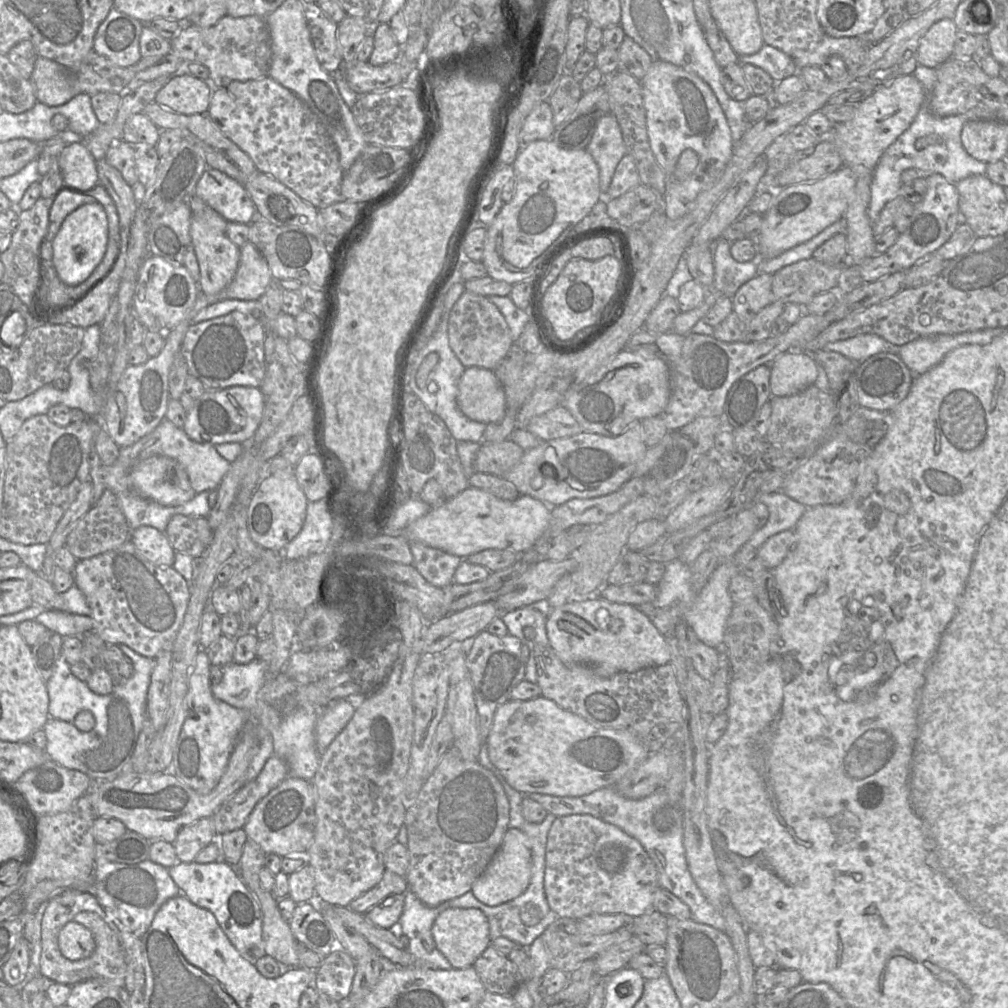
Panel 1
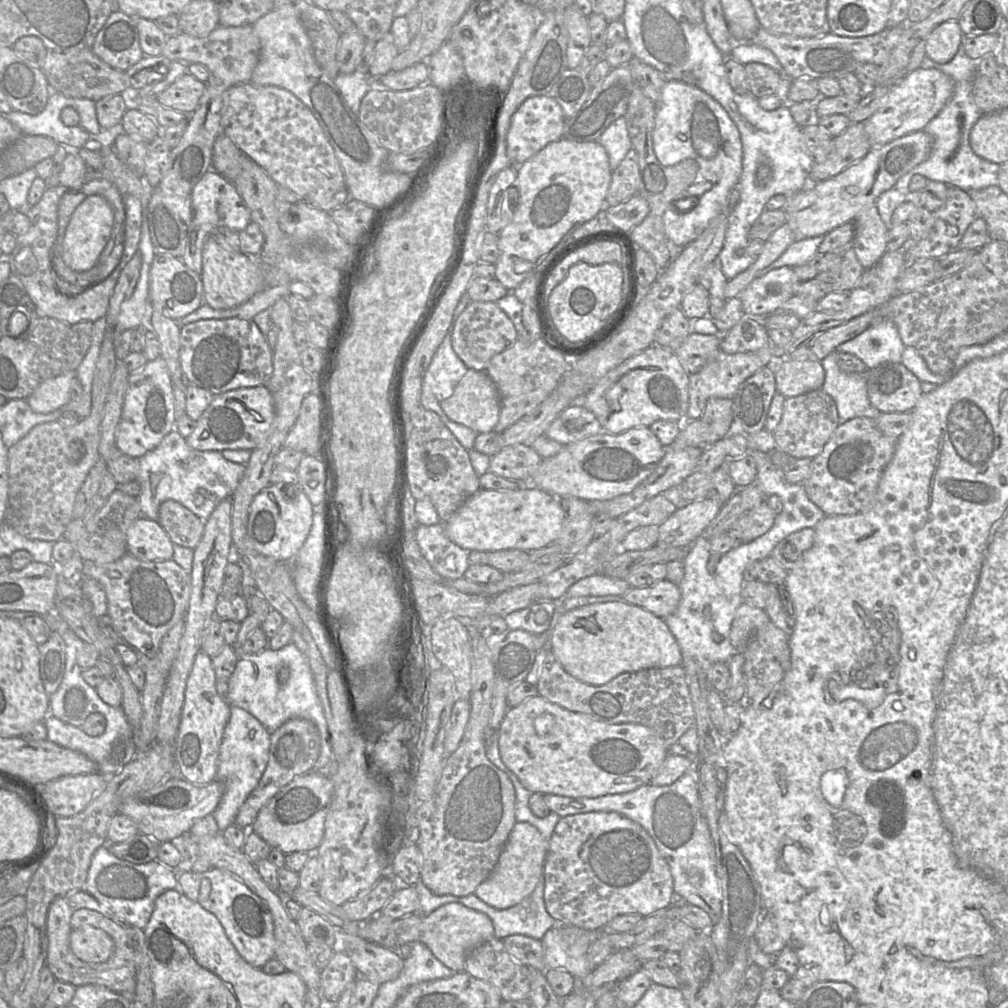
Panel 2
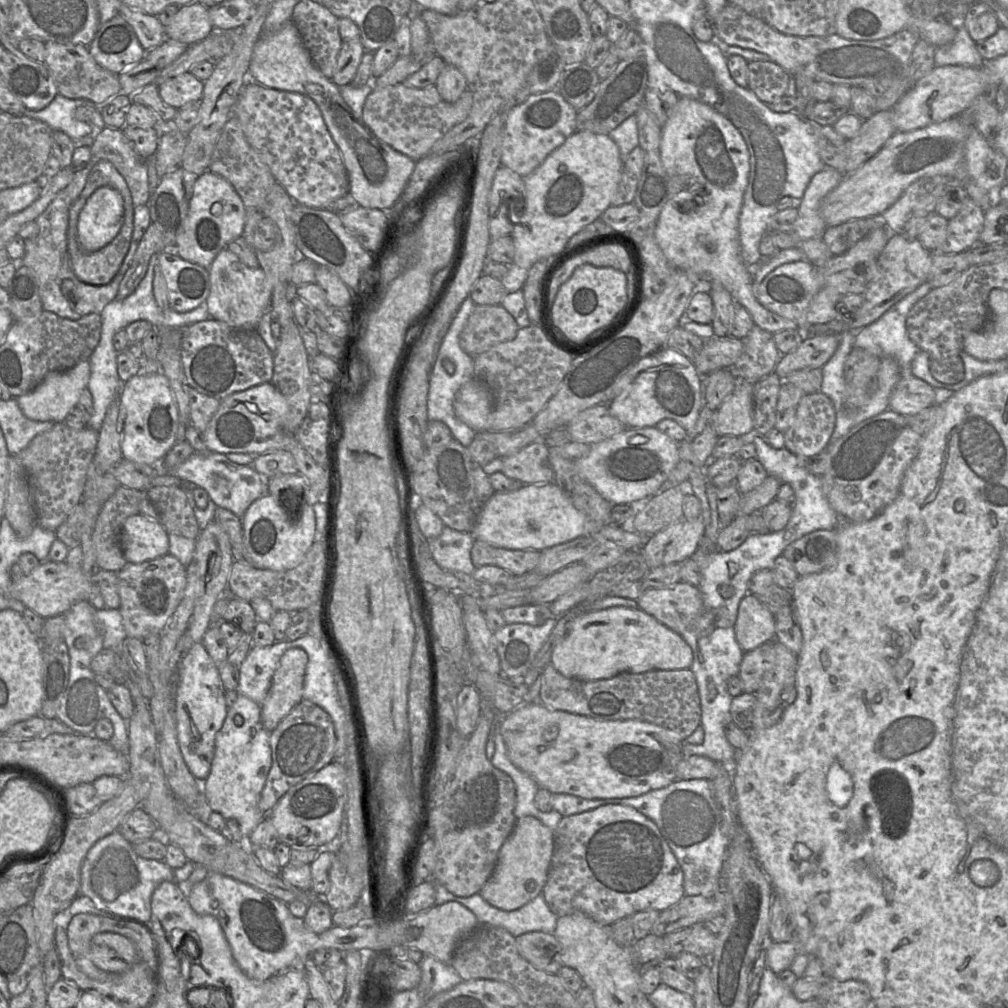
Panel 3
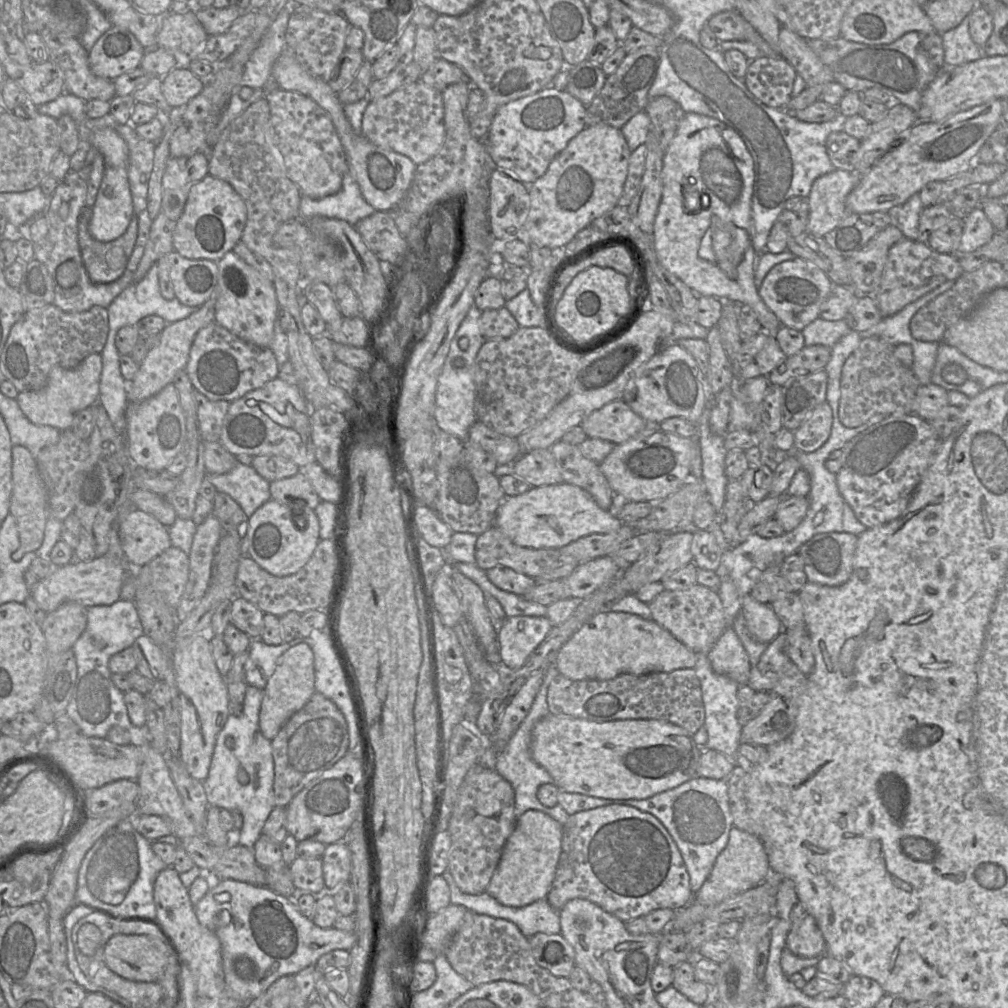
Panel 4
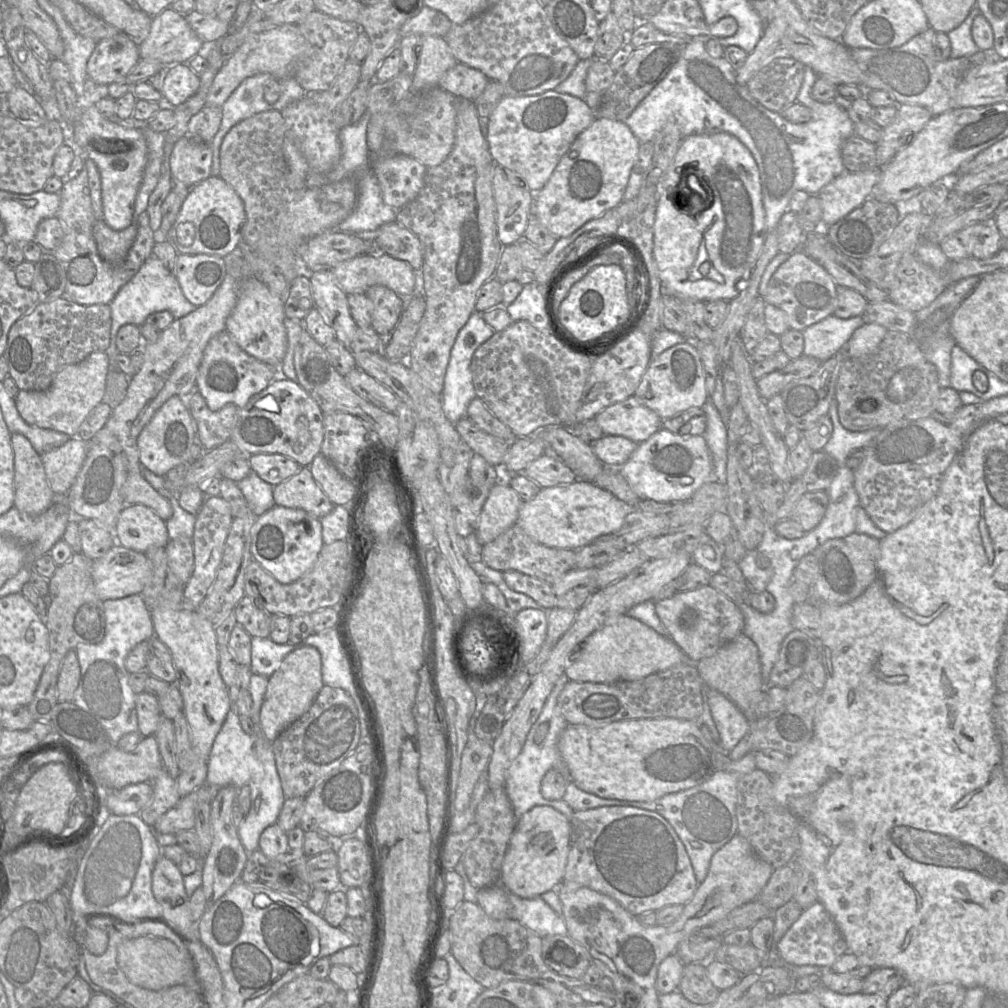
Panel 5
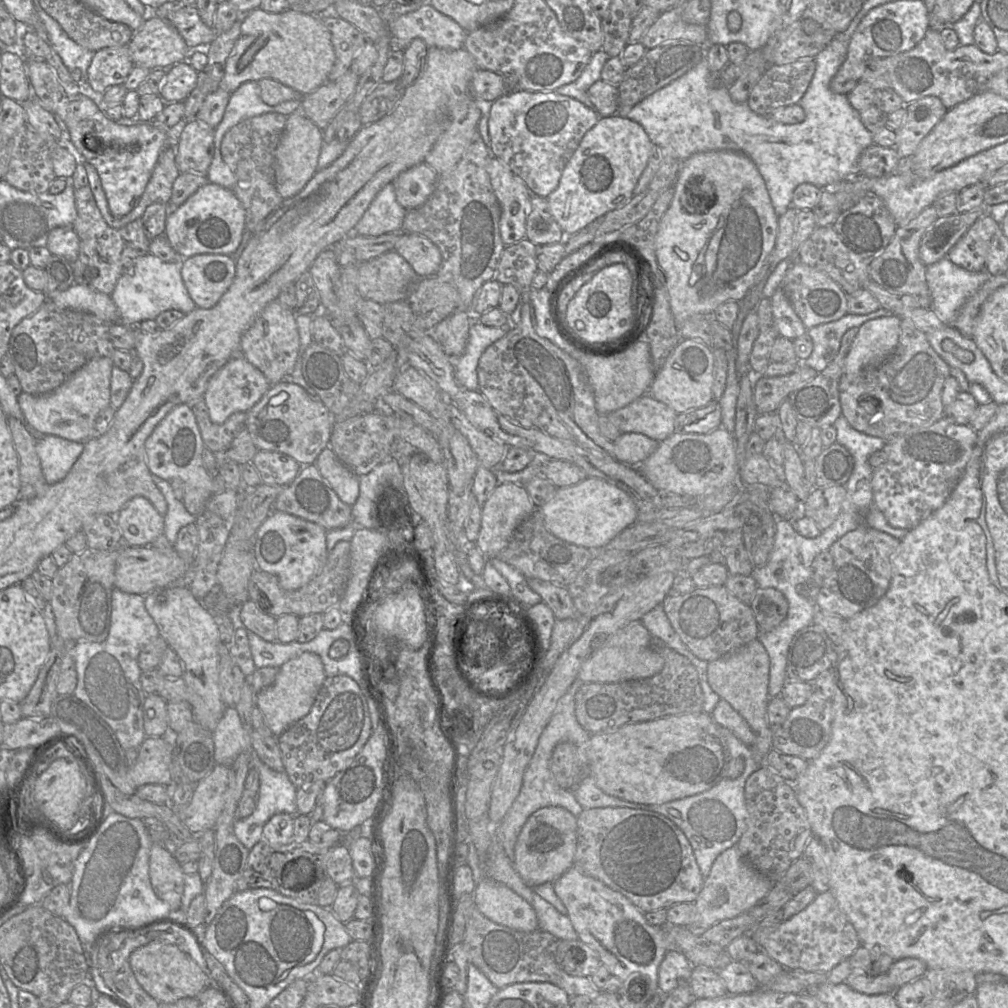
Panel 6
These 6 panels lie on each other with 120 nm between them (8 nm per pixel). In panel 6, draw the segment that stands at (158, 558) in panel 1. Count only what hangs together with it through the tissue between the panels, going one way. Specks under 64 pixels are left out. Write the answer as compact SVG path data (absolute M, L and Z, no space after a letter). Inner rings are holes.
M143 496L132 498L115 517L127 546L150 546L161 534L164 534L164 516L149 499Z

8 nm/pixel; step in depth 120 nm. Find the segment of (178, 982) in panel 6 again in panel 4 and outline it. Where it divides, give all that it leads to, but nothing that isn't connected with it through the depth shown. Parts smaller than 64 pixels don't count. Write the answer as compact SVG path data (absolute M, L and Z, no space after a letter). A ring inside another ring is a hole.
M114 935L104 947L106 966L135 982L159 982L173 948L162 939L145 935Z

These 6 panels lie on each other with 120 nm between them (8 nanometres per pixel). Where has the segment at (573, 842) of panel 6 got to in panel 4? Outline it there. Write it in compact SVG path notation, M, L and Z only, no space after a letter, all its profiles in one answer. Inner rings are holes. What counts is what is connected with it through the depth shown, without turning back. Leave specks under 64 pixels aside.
M527 810L517 818L515 828L507 839L500 861L486 888L499 903L523 907L546 898L561 853L563 825L539 810Z

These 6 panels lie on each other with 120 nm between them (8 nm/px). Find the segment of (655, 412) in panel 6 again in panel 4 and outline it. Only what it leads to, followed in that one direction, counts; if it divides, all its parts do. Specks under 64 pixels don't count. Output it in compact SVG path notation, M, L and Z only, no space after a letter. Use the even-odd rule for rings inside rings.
M616 400L592 412L580 426L588 438L619 445L636 436L646 424L623 400Z

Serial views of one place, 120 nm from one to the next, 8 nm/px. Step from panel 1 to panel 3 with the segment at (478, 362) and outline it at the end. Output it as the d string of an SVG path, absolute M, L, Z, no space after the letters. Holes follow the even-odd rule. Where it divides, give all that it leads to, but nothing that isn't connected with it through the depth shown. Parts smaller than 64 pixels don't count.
M475 305L459 336L461 349L474 360L492 346L513 340L519 327L501 305Z

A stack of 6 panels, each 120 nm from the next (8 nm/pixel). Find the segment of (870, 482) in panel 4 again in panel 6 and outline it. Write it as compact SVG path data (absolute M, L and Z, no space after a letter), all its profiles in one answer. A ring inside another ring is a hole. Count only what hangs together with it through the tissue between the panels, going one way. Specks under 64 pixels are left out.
M944 417L931 426L914 429L887 441L882 450L887 455L887 461L874 469L871 480L873 505L892 527L906 530L915 528L946 502L964 474L976 439L977 432L969 424L960 424Z

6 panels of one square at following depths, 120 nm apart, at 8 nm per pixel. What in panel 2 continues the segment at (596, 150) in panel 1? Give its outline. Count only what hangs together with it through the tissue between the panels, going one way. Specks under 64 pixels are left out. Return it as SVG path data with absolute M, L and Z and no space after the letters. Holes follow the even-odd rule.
M620 117L612 122L597 141L608 154L611 170L615 170L632 148L626 119Z

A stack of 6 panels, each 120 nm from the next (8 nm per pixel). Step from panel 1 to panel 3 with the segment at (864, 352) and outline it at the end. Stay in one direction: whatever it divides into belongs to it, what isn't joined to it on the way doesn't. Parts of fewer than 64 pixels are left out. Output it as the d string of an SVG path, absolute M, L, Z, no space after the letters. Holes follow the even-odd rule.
M930 282L920 285L915 291L894 304L879 319L859 329L855 333L854 347L862 348L880 358L893 357L899 365L901 378L914 376L912 373L912 361L916 353L922 350L908 336L906 329L907 315L911 308L933 288Z

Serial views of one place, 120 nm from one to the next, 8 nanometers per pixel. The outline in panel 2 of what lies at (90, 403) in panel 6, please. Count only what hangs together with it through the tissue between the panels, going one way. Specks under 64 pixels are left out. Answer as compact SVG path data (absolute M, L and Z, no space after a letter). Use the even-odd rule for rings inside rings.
M76 371L43 381L37 389L26 398L33 412L47 414L70 402L70 386Z

